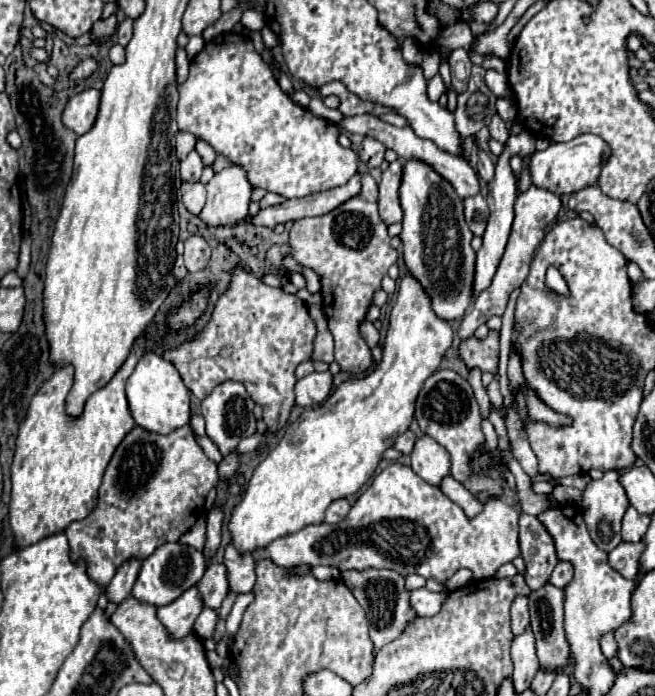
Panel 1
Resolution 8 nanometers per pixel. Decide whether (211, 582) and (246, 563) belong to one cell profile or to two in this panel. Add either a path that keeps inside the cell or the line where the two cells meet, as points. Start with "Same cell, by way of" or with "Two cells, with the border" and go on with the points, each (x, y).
Two cells, with the border (223, 563), (224, 569), (227, 571), (228, 593)

